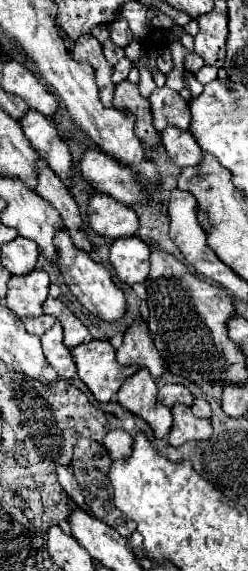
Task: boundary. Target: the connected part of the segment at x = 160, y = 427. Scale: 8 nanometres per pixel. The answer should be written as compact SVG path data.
M142 368L118 390L118 404L146 420L154 432L154 438L164 438L172 428L172 412L158 404L156 392L158 384L154 384L150 372Z

